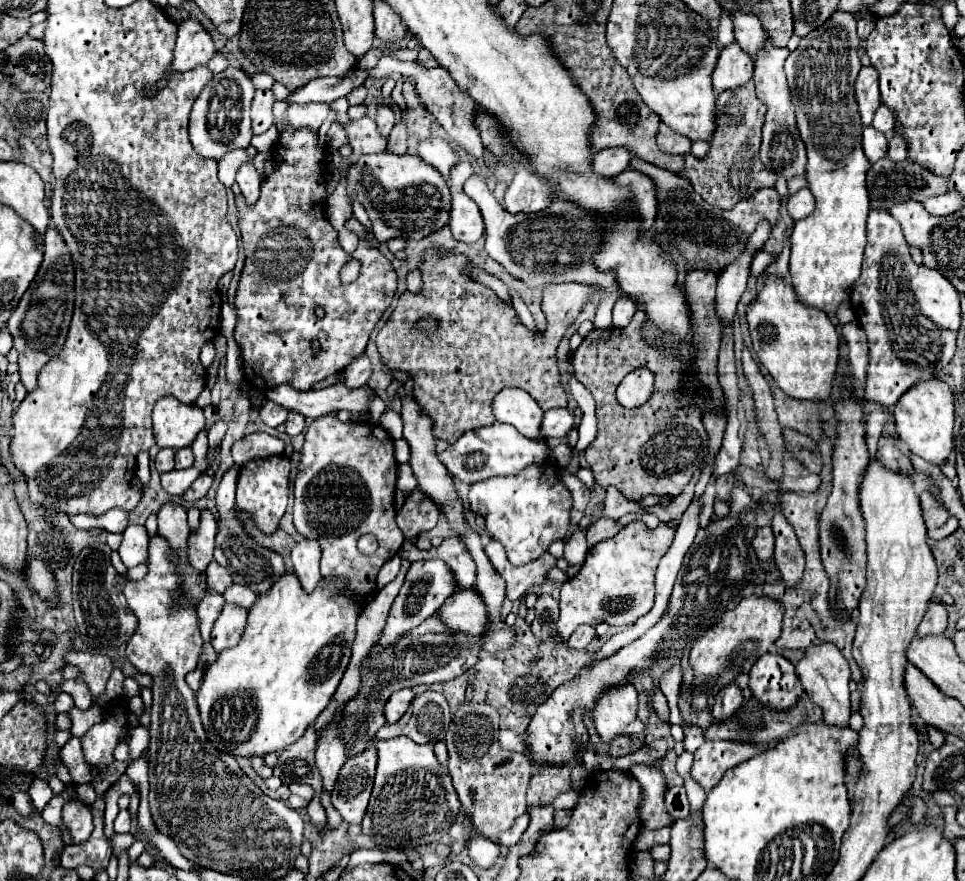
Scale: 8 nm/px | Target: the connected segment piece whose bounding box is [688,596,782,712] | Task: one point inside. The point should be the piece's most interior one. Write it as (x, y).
(729, 649)

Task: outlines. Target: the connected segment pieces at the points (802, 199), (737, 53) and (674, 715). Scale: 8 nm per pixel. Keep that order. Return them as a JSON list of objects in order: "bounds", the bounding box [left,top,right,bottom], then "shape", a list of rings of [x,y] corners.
[{"bounds":[788,188,816,220],"shape":[[[808,188],[796,192],[788,198],[788,214],[794,220],[802,220],[802,218],[810,216],[814,212],[814,208],[816,208],[816,200]]]},{"bounds":[712,44,754,94],"shape":[[[730,44],[722,48],[718,56],[718,64],[712,72],[712,84],[714,92],[722,94],[724,90],[736,90],[738,86],[744,86],[752,80],[754,72],[754,60],[738,48],[738,44]]]},{"bounds":[660,664,682,724],"shape":[[[680,664],[673,667],[671,671],[666,672],[660,681],[660,688],[666,696],[670,710],[670,724],[682,724],[680,712],[678,712],[678,695],[682,681]]]}]

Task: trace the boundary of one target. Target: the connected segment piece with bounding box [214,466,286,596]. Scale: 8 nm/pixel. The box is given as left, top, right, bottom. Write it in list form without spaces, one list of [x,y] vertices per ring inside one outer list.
[[[232,466],[224,472],[222,482],[218,486],[218,492],[216,492],[216,508],[218,508],[218,514],[220,514],[220,520],[218,520],[214,560],[230,572],[230,576],[236,584],[244,584],[254,594],[262,596],[264,592],[268,592],[268,588],[276,580],[280,580],[286,574],[286,564],[284,564],[284,558],[278,552],[268,550],[268,548],[260,546],[258,542],[254,542],[252,536],[246,536],[242,522],[236,518],[238,508],[234,508],[236,506],[236,500],[234,500],[236,480],[238,480],[238,466]]]

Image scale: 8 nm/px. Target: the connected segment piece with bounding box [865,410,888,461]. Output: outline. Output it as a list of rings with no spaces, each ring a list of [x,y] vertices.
[[[883,410],[873,411],[865,421],[866,444],[870,461],[874,460],[877,453],[877,445],[882,432],[883,425],[888,417]]]

